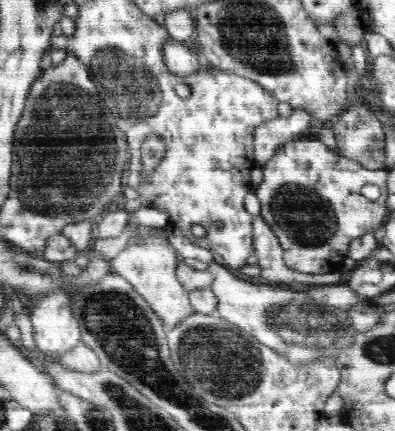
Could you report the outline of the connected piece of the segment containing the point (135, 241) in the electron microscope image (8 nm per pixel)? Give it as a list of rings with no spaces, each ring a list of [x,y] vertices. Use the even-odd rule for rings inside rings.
[[[133,235],[125,250],[111,259],[113,273],[122,276],[148,306],[152,307],[154,315],[166,326],[178,326],[191,315],[195,314],[189,300],[189,292],[186,291],[176,277],[178,252],[170,247],[167,237],[153,235],[152,237],[138,238]]]

